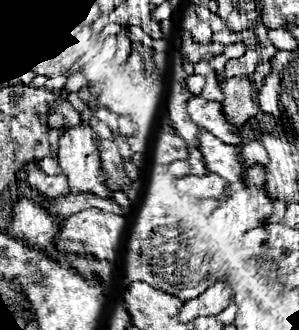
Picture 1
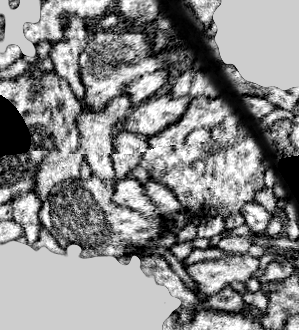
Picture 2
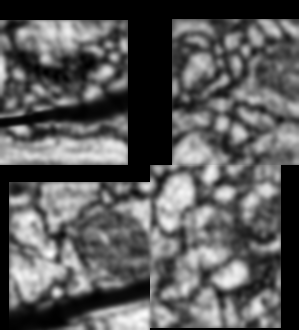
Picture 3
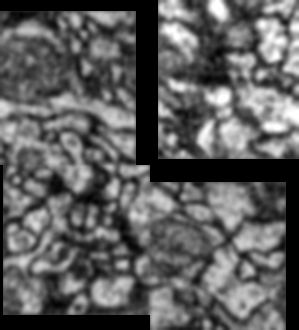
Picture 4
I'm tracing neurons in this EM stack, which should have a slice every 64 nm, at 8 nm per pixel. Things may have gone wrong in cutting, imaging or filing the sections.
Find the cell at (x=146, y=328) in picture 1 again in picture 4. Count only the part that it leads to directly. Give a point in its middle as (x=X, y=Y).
(x=222, y=283)

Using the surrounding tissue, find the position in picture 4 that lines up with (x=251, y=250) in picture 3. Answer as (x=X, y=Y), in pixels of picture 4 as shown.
(x=176, y=81)

